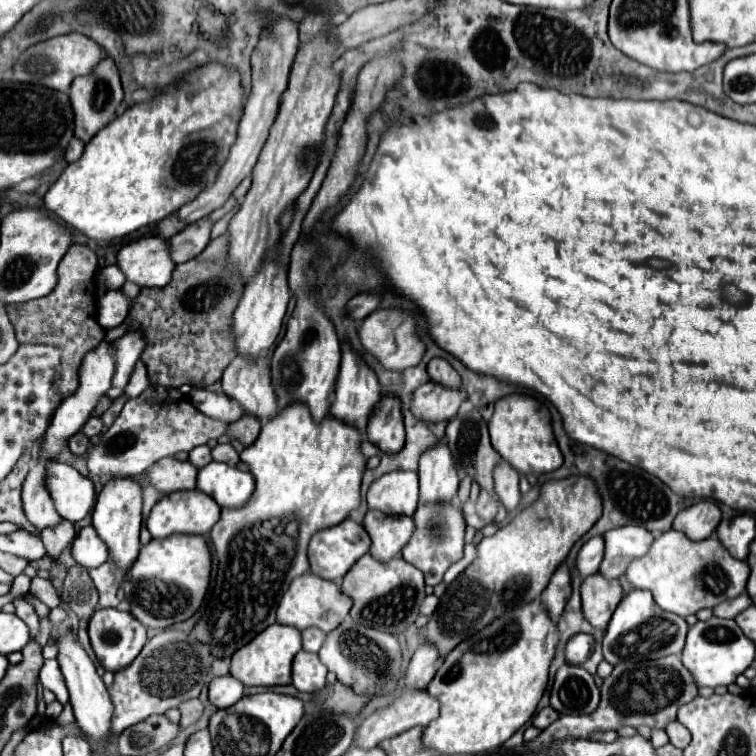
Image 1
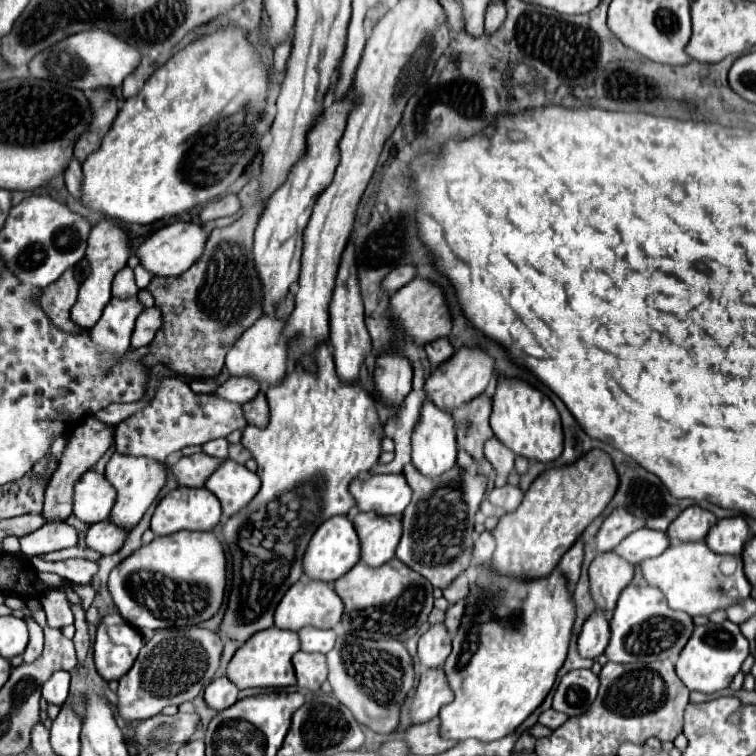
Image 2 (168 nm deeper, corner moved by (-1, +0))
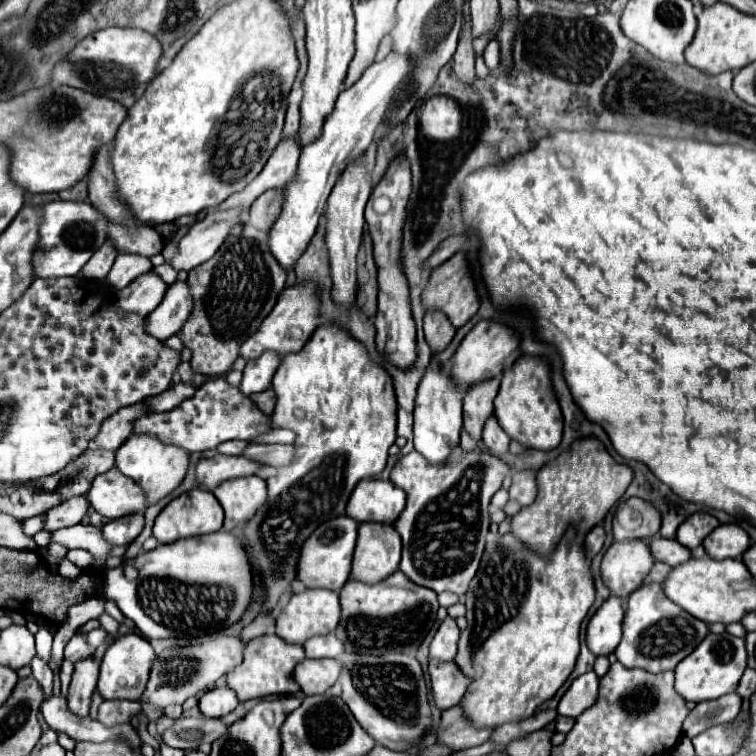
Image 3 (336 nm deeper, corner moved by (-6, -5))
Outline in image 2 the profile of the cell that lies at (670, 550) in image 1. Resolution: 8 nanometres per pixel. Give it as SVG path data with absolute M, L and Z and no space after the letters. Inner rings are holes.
M703 540L701 542L673 542L661 556L641 562L643 578L649 586L659 588L673 610L687 612L689 616L709 616L715 610L725 610L731 604L747 598L751 592L749 580L743 574L743 562L735 556L715 554ZM723 562L737 562L731 574L723 574Z

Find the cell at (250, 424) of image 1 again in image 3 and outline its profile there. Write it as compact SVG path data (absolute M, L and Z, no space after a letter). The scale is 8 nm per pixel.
M272 389L262 391L262 393L254 393L254 395L250 395L250 399L254 399L254 403L256 403L266 415L270 415L270 413L274 411L274 405L276 405L276 393L274 393Z

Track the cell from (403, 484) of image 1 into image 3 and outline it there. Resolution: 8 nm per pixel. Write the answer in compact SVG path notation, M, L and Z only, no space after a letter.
M364 479L352 491L346 505L346 515L356 519L358 523L374 521L392 525L402 513L404 505L406 505L404 491L394 487L390 481Z

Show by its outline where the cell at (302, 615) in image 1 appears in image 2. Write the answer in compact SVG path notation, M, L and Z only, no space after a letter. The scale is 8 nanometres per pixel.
M303 576L299 582L295 582L289 592L283 596L275 610L275 626L283 630L301 630L303 626L315 626L315 628L335 628L341 622L343 616L343 602L333 590L333 584L311 580Z

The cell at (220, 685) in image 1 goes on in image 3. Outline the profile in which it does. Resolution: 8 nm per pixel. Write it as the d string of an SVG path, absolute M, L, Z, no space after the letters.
M216 687L216 689L206 691L198 703L200 713L204 717L224 717L230 711L234 711L236 705L238 705L238 699L234 691L228 687Z

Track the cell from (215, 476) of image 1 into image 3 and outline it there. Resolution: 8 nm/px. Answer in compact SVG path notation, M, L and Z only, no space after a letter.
M256 475L228 479L220 483L212 493L226 513L224 531L232 531L242 527L262 507L266 501L266 481Z

